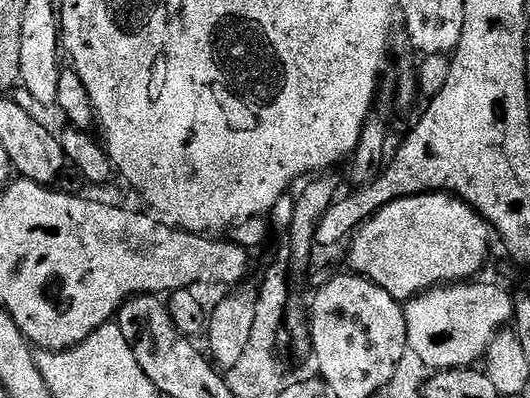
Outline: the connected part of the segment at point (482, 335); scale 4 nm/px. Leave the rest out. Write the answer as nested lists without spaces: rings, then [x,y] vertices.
[[[458,282],[430,288],[428,292],[422,292],[420,296],[413,297],[404,305],[410,353],[414,357],[417,355],[427,367],[431,368],[429,370],[472,369],[488,353],[498,332],[512,321],[514,301],[512,295],[508,296],[497,284],[473,283],[477,282]]]

